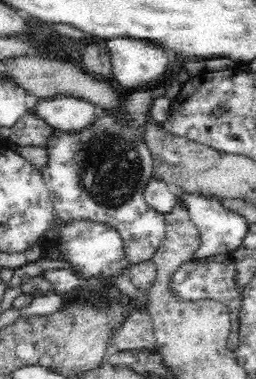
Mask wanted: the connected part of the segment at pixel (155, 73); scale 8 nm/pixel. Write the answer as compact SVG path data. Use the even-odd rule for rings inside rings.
M118 37L108 40L106 45L112 61L111 78L127 91L149 89L169 69L165 51L153 42Z

